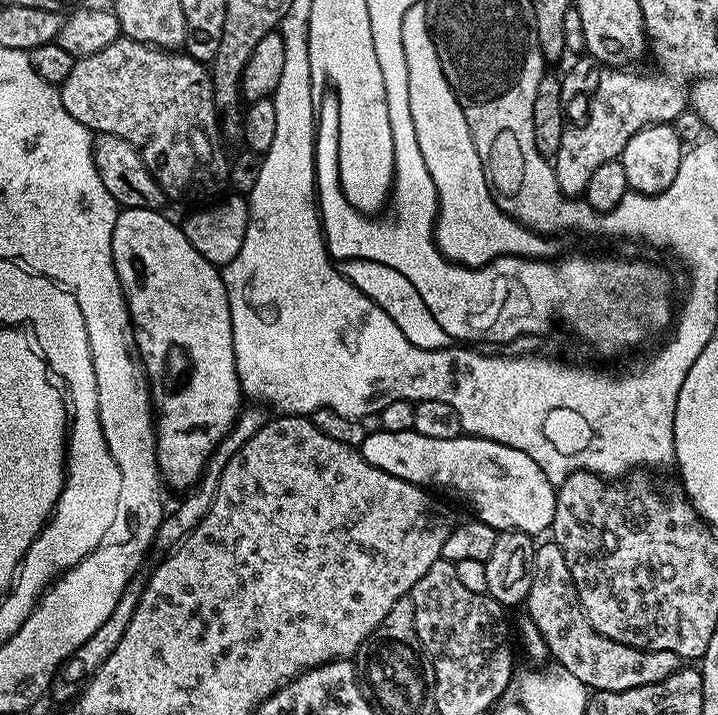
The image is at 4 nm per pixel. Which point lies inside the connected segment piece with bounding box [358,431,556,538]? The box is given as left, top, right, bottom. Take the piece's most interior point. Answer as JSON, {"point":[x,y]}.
{"point":[508,491]}

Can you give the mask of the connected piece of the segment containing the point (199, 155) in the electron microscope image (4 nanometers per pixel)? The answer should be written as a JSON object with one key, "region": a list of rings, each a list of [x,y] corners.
{"region":[[[121,35],[119,40],[110,42],[110,46],[106,46],[106,50],[98,50],[89,56],[81,56],[76,61],[76,65],[70,70],[70,74],[66,77],[66,82],[58,85],[58,91],[62,98],[62,106],[66,106],[66,110],[74,118],[78,118],[78,122],[82,122],[82,126],[86,126],[94,134],[105,132],[106,134],[118,134],[118,138],[126,138],[126,142],[130,142],[130,146],[134,146],[138,150],[138,154],[142,158],[142,162],[146,162],[146,166],[150,170],[150,174],[154,174],[154,178],[158,182],[158,186],[162,186],[165,197],[176,200],[196,200],[199,196],[208,196],[211,192],[216,192],[226,180],[226,156],[224,160],[224,152],[220,149],[220,128],[216,125],[216,115],[218,109],[214,102],[214,90],[212,89],[212,73],[201,61],[195,60],[193,56],[188,55],[183,50],[169,50],[166,48],[155,48],[152,44],[143,44],[130,37]]]}

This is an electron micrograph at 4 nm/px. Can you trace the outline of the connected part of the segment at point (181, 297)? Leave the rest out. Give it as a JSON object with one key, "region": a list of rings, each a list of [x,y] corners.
{"region":[[[125,208],[117,211],[114,222],[114,234],[112,235],[112,257],[116,273],[120,279],[120,285],[124,288],[124,297],[128,303],[128,312],[132,315],[132,330],[136,334],[136,350],[138,359],[148,375],[148,385],[152,387],[152,407],[154,409],[154,419],[156,422],[156,453],[158,454],[158,466],[163,483],[172,488],[187,490],[193,484],[197,484],[204,468],[208,465],[208,459],[212,452],[226,438],[226,434],[232,429],[232,424],[236,420],[242,407],[242,393],[240,390],[240,379],[236,369],[236,359],[234,358],[234,334],[232,333],[232,323],[230,322],[230,302],[226,294],[224,278],[219,267],[211,264],[194,250],[186,234],[183,233],[181,225],[175,220],[167,220],[163,211],[154,208]]]}

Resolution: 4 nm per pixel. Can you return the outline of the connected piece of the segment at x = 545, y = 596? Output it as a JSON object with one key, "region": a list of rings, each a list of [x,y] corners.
{"region":[[[554,542],[547,543],[537,543],[532,553],[532,581],[526,601],[526,614],[534,626],[538,626],[538,634],[542,634],[546,642],[549,657],[559,667],[574,674],[578,682],[596,692],[617,692],[662,682],[662,678],[670,678],[670,674],[680,669],[682,657],[670,650],[647,652],[598,634],[582,610],[578,590],[562,550]]]}

